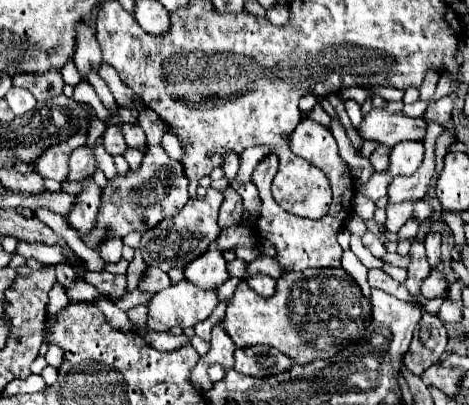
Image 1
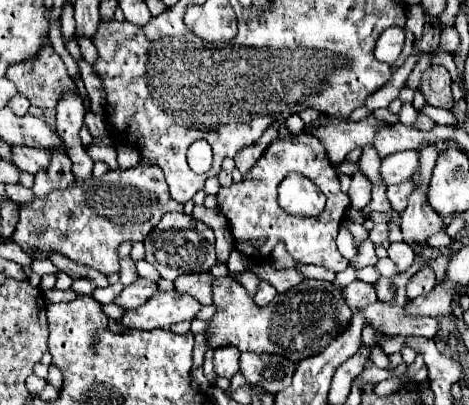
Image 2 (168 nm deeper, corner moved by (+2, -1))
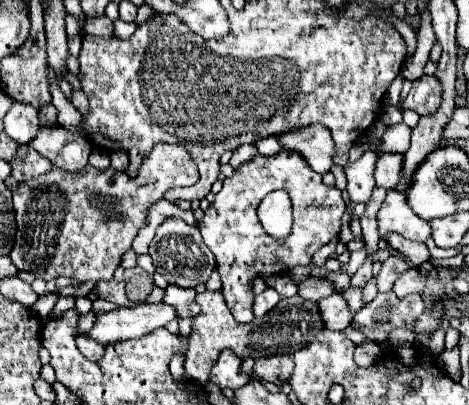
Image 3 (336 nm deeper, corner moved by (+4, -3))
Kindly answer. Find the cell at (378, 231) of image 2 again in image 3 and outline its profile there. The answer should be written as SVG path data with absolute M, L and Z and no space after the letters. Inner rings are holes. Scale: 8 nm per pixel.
M393 234L389 238L389 246L397 252L401 252L401 256L405 256L413 266L417 266L419 270L423 270L423 264L429 260L429 250L425 244L417 244L417 242L409 242L403 236Z

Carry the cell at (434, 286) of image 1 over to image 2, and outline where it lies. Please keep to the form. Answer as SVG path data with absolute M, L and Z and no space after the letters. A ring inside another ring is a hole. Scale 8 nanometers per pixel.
M425 266L407 284L407 298L413 300L417 296L425 296L433 290L433 286L435 286L435 272L429 266Z

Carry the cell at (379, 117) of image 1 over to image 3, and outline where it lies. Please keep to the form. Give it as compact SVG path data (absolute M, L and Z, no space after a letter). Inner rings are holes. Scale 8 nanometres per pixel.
M311 124L301 130L291 130L279 136L281 148L289 152L297 152L305 158L305 162L319 174L329 172L333 166L335 144L329 130L321 124Z

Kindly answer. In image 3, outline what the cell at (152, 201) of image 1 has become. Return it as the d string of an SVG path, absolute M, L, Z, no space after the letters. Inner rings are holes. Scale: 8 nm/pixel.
M158 143L154 146L150 154L144 159L139 173L134 178L129 178L125 172L117 172L115 168L107 168L107 170L95 170L93 166L85 166L81 172L65 172L57 166L53 166L49 170L49 174L45 176L37 176L33 180L23 180L19 182L17 186L13 186L13 208L15 208L15 214L17 214L17 238L15 238L15 246L13 246L13 252L11 252L11 260L13 264L19 268L19 270L25 270L25 272L31 272L35 274L35 278L41 278L45 282L49 280L55 280L57 276L71 276L71 278L77 278L81 282L99 282L99 280L111 280L113 278L113 272L115 268L121 264L121 256L131 248L131 242L133 238L137 236L139 228L147 224L147 210L151 204L155 204L157 200L163 198L163 194L167 190L175 187L187 187L195 184L199 179L199 173L195 160L189 155L189 153L179 145Z

